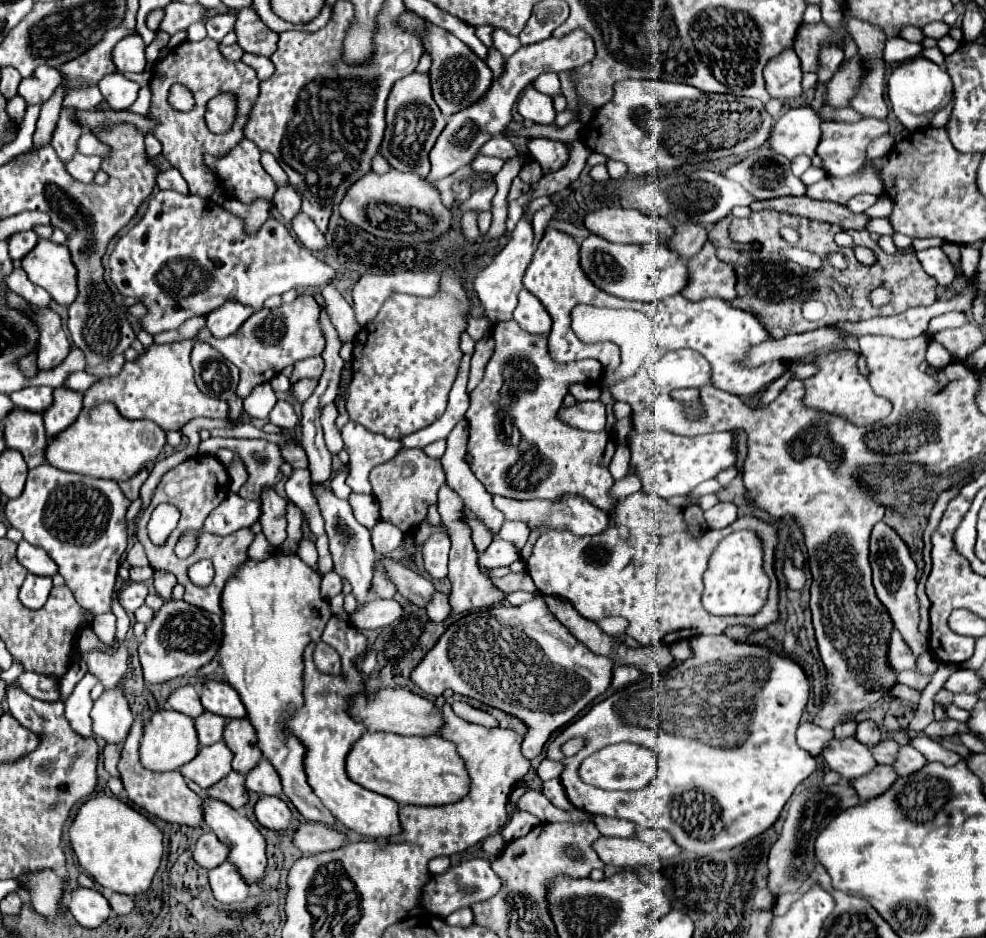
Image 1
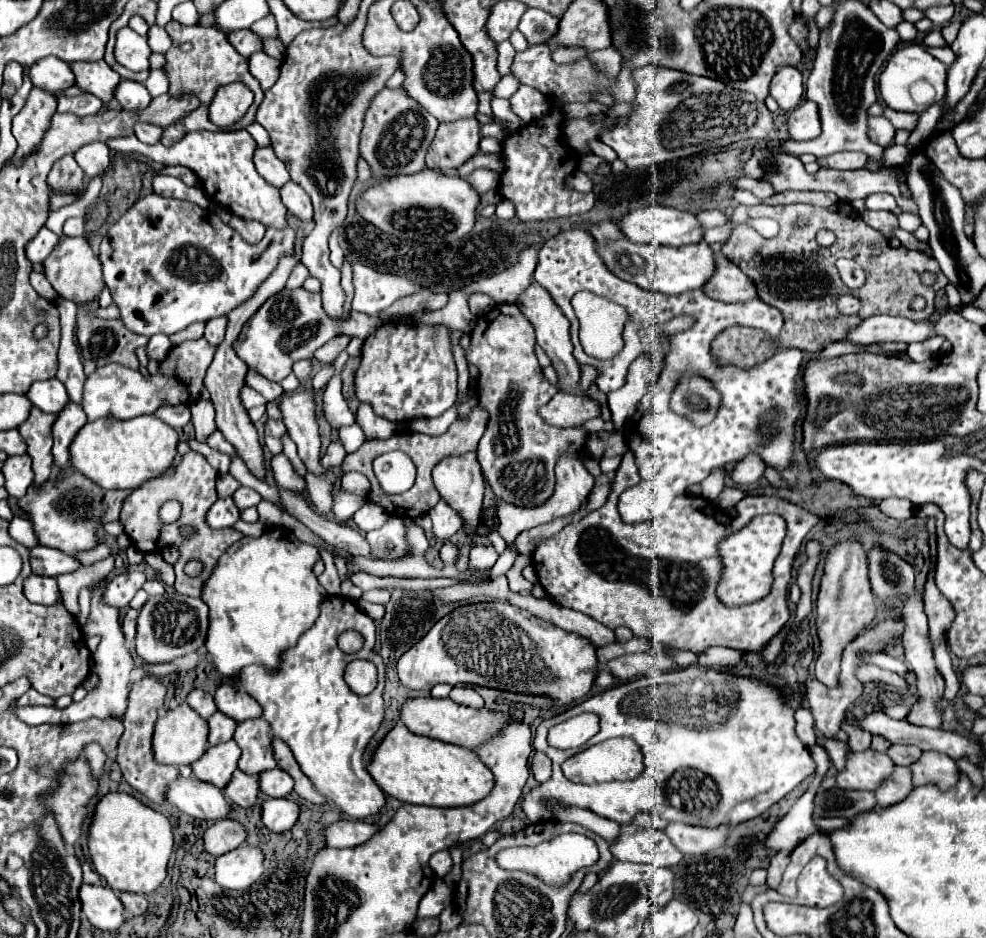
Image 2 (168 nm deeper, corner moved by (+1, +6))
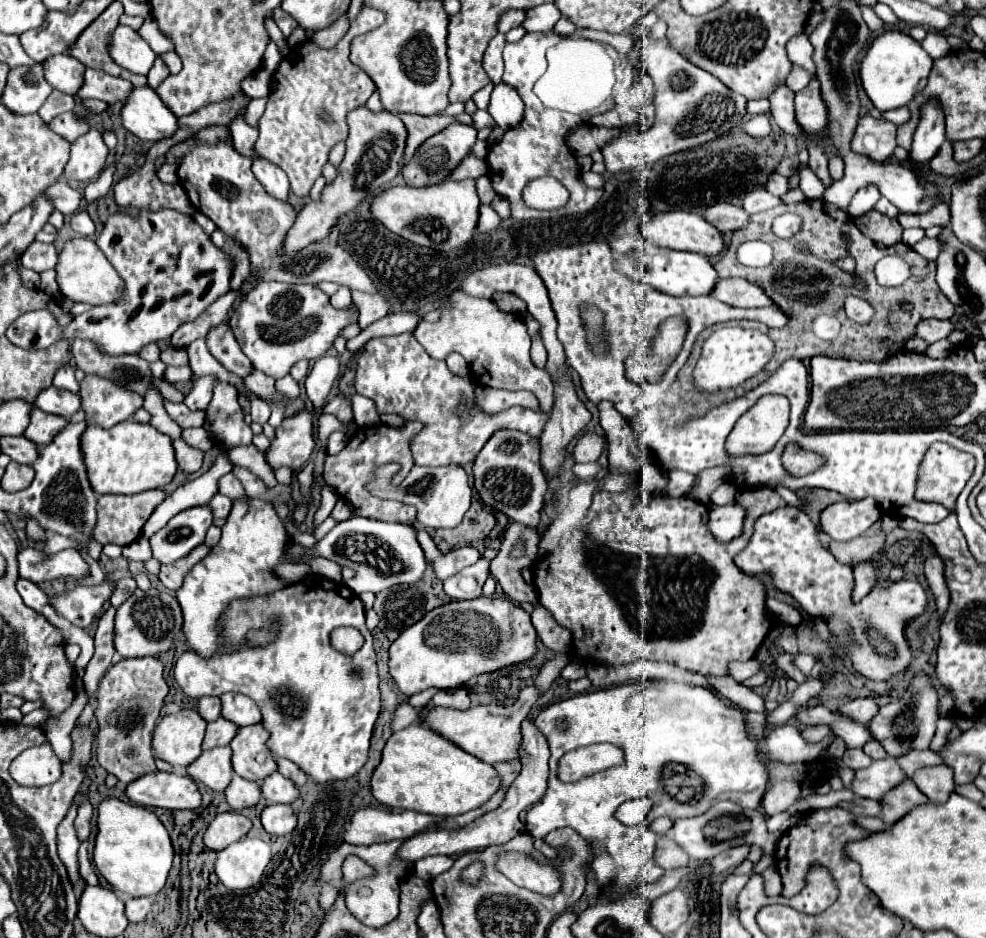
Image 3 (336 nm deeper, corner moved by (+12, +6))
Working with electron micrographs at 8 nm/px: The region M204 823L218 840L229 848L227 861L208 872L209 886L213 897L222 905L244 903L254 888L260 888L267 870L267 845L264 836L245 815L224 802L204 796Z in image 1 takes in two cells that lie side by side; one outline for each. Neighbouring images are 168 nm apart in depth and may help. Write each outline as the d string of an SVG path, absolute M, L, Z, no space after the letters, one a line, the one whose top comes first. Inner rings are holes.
M204 796L204 823L218 840L229 848L227 861L237 868L238 874L245 879L248 887L260 888L267 870L267 845L264 836L245 815L244 810L236 810L224 802Z
M228 861L209 870L208 878L213 897L222 905L244 903L253 890Z

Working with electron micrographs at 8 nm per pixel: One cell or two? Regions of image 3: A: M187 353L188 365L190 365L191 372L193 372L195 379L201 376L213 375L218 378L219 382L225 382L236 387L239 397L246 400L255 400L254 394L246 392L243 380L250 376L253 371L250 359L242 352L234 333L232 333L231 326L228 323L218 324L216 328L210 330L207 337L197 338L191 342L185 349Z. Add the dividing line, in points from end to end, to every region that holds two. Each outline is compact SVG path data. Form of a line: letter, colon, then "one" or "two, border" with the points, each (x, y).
A: two, border (207, 337), (205, 341), (209, 352), (242, 381)

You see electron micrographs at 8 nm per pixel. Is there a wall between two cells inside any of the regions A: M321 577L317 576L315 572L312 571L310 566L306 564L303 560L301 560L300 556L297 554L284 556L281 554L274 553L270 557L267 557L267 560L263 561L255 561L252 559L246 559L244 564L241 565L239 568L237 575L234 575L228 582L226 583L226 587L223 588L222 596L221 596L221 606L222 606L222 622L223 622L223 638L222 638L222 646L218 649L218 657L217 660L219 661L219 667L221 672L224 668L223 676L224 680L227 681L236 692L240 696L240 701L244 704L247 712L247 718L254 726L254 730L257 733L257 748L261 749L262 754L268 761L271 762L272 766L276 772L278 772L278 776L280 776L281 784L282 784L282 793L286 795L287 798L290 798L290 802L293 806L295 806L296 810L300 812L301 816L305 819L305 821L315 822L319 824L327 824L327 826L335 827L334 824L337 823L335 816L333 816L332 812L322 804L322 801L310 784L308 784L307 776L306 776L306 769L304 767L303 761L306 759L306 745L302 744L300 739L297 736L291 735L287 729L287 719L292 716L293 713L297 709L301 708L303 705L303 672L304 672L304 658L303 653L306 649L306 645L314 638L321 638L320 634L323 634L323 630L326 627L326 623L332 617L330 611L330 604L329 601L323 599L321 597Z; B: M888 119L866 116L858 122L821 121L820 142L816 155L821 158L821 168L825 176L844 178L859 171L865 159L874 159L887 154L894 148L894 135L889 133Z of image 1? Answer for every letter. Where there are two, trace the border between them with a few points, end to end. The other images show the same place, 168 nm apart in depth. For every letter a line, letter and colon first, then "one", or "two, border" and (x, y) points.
A: one
B: two, border (888, 133), (885, 132), (878, 135), (868, 144), (866, 148), (867, 158)

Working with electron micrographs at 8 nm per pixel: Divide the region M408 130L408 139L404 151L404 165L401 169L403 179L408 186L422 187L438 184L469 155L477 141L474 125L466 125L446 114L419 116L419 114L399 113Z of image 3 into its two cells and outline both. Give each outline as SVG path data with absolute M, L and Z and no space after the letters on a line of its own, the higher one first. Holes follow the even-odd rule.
M399 113L402 122L408 130L408 139L404 151L404 165L409 163L417 148L437 132L447 128L454 123L456 118L446 114L436 114L434 116L419 116L419 114Z
M458 121L449 124L447 128L427 138L417 148L407 165L403 165L401 174L408 186L422 187L438 184L447 179L447 176L461 163L465 156L469 155L472 146L477 141L477 130L474 125L462 124Z

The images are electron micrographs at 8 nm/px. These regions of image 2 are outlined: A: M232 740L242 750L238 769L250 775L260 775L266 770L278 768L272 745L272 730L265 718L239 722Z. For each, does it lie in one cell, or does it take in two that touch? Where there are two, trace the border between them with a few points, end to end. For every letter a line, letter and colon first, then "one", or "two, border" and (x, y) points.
A: one

